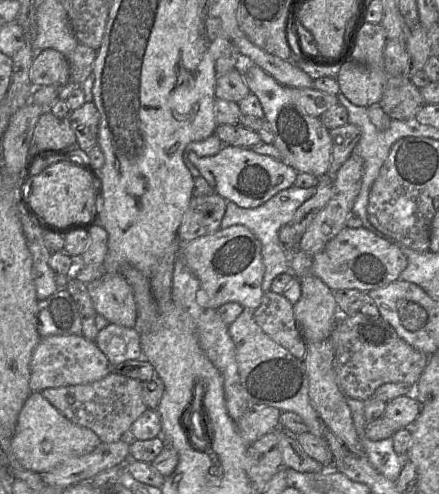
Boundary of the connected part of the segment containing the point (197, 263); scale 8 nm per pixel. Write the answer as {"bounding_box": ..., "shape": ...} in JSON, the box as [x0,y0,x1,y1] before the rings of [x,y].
{"bounding_box":[180,225,264,311],"shape":[[[242,225],[198,237],[182,246],[180,257],[199,280],[197,302],[201,307],[217,310],[225,303],[238,303],[253,311],[261,303],[264,275],[261,244],[253,233]]]}

